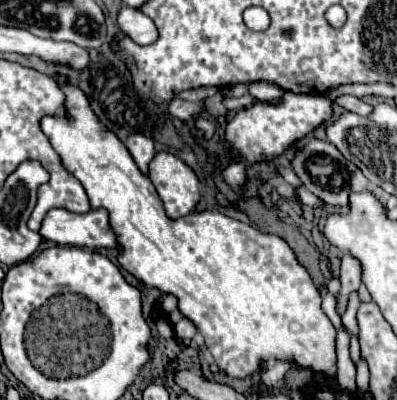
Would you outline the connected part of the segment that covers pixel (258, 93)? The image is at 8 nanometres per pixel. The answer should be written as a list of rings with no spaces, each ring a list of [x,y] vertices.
[[[264,81],[250,83],[250,95],[262,103],[276,103],[282,99],[284,93],[286,91],[282,87],[276,87],[274,83],[264,83]]]

